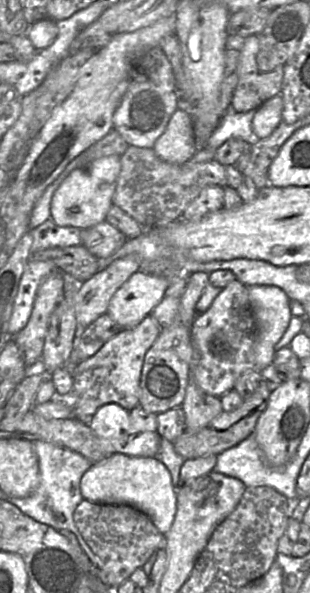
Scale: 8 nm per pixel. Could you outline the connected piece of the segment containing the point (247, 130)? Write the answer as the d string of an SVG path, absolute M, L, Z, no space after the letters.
M227 109L220 124L213 132L209 140L204 146L200 146L197 150L216 150L225 142L232 138L241 138L250 145L259 141L259 138L252 130L252 120L256 113L256 109L248 112L235 112L233 109Z

